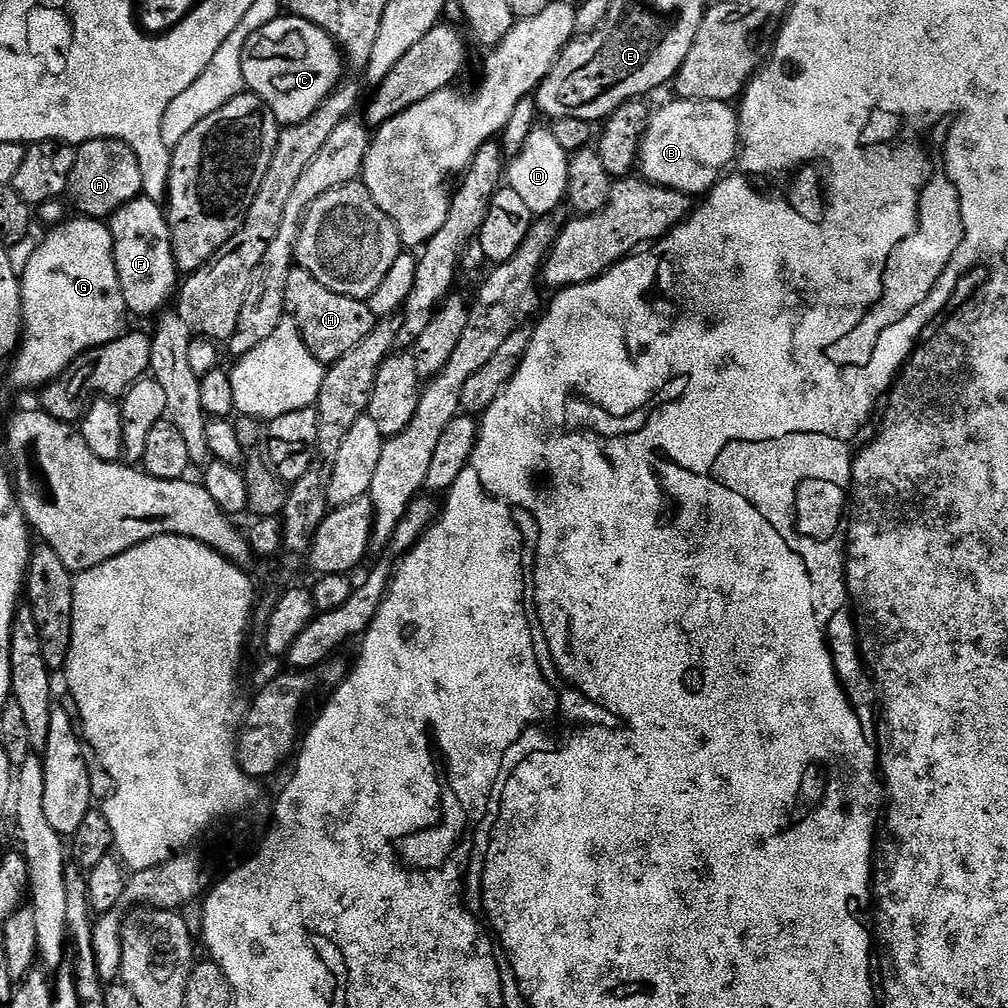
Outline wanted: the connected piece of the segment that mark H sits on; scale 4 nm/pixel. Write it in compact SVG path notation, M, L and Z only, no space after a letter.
M299 266L293 267L288 275L284 306L287 315L296 321L300 336L308 349L325 366L335 364L351 348L357 348L378 323L378 318L365 301L334 294L334 290L326 290L326 286L322 286L322 282L314 278L314 274Z

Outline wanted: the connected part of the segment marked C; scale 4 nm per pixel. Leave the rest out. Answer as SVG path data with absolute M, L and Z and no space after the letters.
M287 14L250 34L242 54L242 74L247 91L262 98L284 126L310 119L345 79L344 68L345 57L333 37L317 24Z

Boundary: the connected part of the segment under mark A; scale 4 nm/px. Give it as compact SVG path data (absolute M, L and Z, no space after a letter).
M88 140L86 143L76 148L76 161L74 171L70 174L67 195L72 196L76 203L76 208L81 217L89 220L107 221L126 202L136 200L142 195L142 169L138 166L138 158L134 150L126 142L121 140Z

